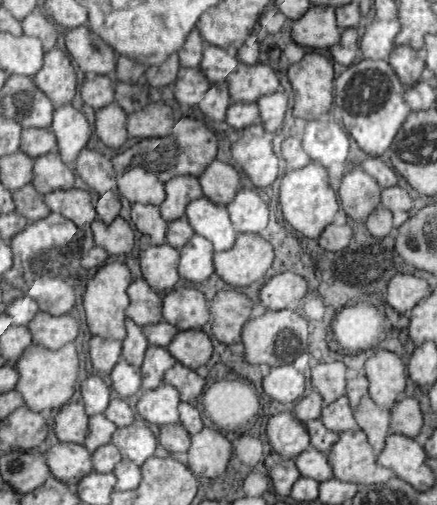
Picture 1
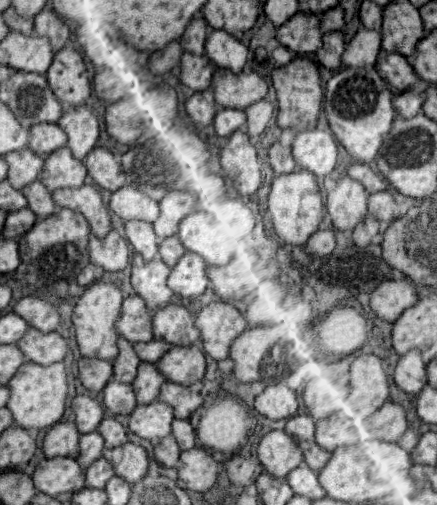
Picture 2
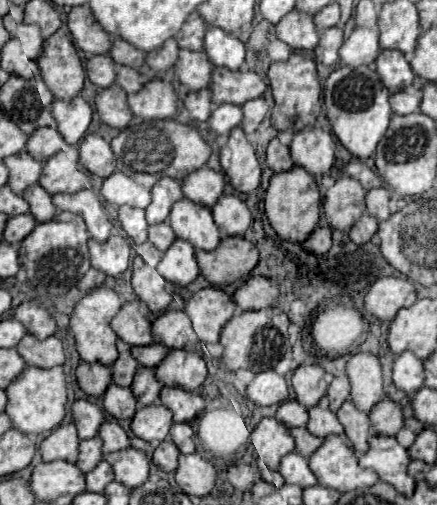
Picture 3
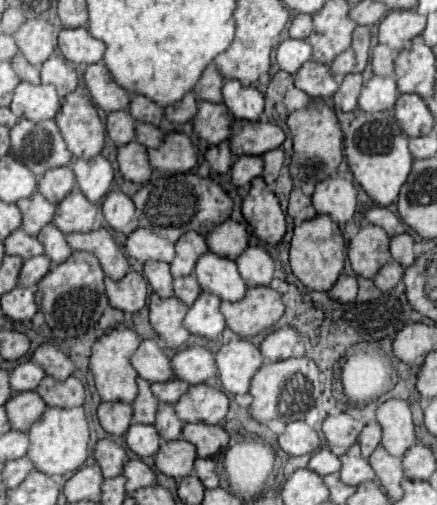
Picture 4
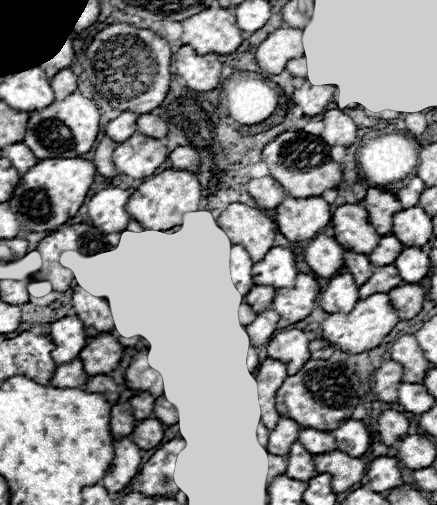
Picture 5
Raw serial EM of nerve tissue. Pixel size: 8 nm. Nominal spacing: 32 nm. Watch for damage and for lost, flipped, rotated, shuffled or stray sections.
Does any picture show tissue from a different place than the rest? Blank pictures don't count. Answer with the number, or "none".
none

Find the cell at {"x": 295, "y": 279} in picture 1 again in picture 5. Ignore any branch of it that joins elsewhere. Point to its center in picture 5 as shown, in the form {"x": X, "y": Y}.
{"x": 268, "y": 194}

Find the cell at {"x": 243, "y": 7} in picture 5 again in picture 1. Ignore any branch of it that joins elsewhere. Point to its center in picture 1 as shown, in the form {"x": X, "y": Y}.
{"x": 425, "y": 368}

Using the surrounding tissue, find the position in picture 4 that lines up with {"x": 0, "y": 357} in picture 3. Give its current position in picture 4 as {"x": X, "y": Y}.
{"x": 21, "y": 399}

